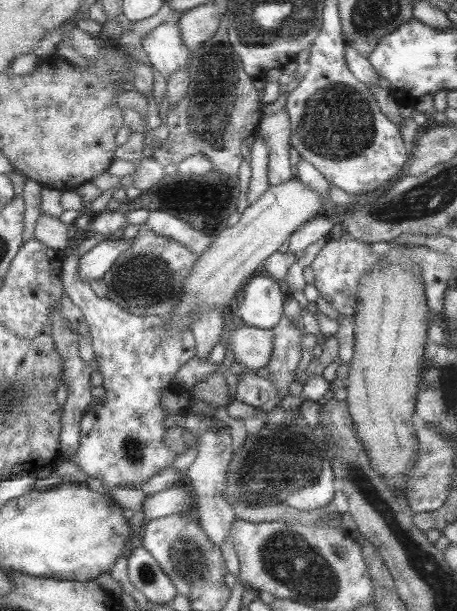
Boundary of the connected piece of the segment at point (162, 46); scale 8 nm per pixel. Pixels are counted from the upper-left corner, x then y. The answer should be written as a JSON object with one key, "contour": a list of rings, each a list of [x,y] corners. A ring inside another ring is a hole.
{"contour":[[[160,23],[141,39],[141,46],[149,65],[165,80],[186,66],[192,53],[183,45],[176,23]]]}

